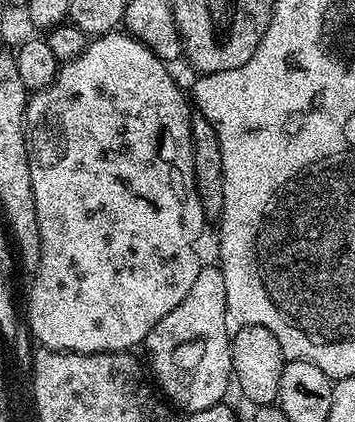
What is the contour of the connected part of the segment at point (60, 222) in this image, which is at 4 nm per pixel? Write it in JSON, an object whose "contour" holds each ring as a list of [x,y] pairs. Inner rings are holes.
{"contour":[[[128,32],[98,34],[92,40],[86,41],[83,52],[79,52],[79,56],[75,56],[70,62],[63,62],[58,65],[57,75],[51,85],[28,95],[25,104],[25,147],[27,148],[27,160],[31,168],[31,192],[35,192],[35,216],[39,216],[39,236],[41,237],[41,259],[35,273],[32,275],[32,278],[34,277],[33,287],[29,290],[29,330],[41,341],[40,345],[44,349],[65,350],[69,354],[120,354],[132,351],[137,348],[133,346],[140,347],[144,343],[145,338],[151,332],[151,328],[155,328],[155,324],[159,324],[159,320],[163,320],[163,316],[167,316],[167,312],[171,312],[171,308],[179,308],[179,300],[183,300],[183,296],[187,296],[191,284],[195,284],[195,276],[199,276],[203,259],[197,255],[197,241],[200,240],[201,233],[207,229],[207,223],[203,212],[203,204],[199,204],[199,192],[197,191],[197,181],[193,171],[191,124],[189,123],[191,102],[186,91],[184,94],[177,87],[177,82],[169,75],[169,70],[170,67],[161,62],[159,56],[155,56],[155,52],[151,52],[151,48],[147,48],[132,34]]]}

